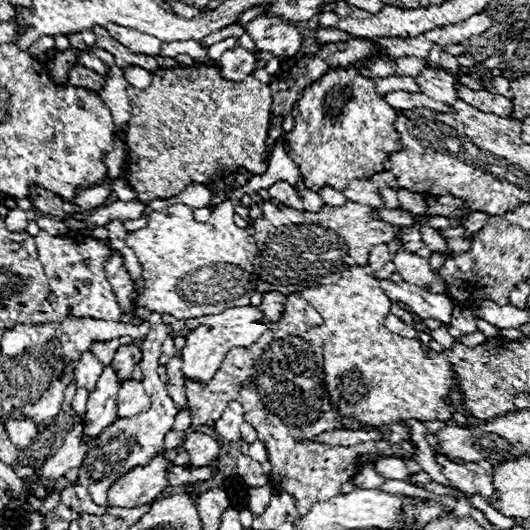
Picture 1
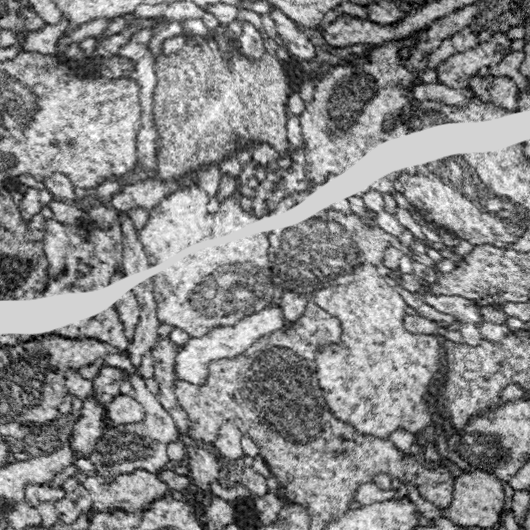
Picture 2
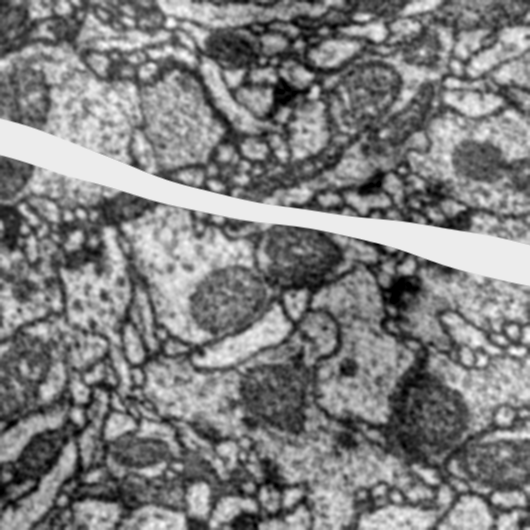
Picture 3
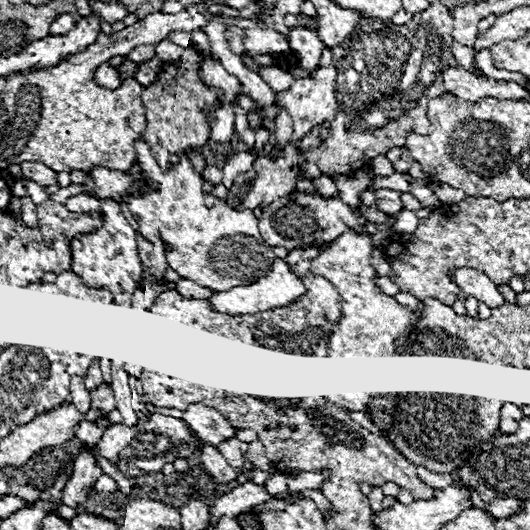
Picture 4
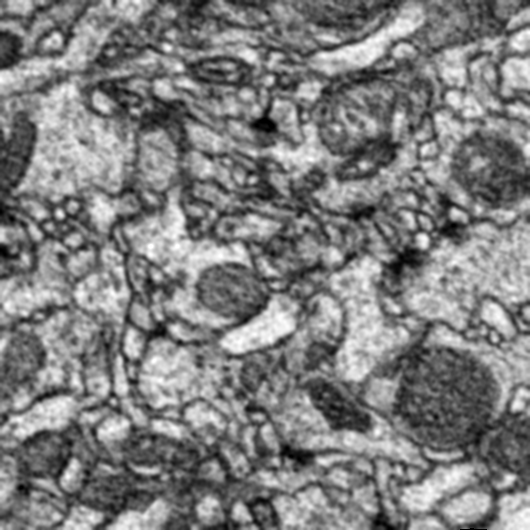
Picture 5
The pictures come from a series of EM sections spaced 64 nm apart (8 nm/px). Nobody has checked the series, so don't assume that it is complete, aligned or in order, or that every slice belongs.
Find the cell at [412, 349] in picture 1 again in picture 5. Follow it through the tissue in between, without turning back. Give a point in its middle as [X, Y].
[368, 340]

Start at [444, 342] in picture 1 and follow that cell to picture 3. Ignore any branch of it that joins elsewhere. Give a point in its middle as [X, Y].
[467, 357]

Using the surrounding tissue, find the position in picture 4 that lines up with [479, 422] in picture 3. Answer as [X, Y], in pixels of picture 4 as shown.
[481, 422]

